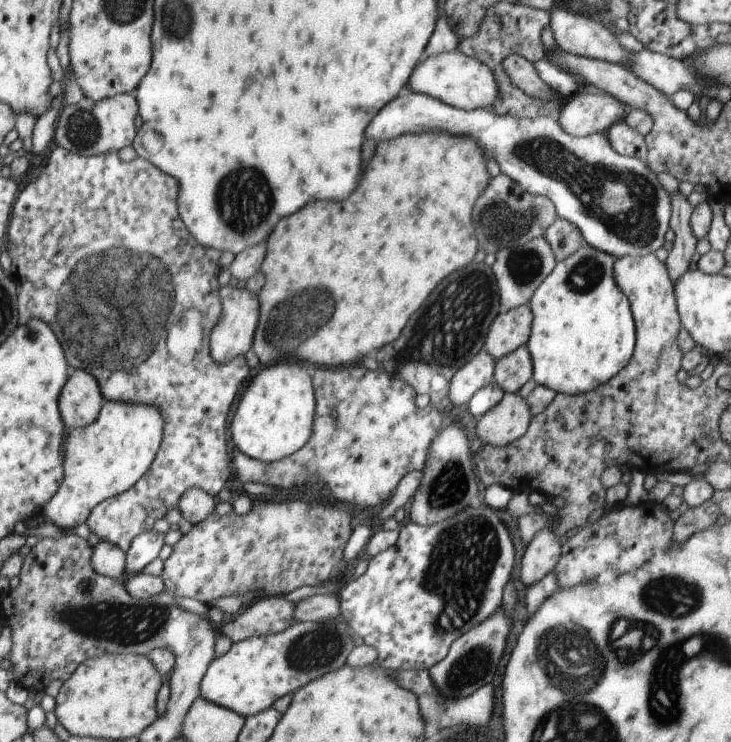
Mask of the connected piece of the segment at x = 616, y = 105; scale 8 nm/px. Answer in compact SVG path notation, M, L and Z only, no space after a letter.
M589 89L586 92L579 90L563 106L558 122L568 134L583 137L589 134L604 132L604 130L607 131L614 123L625 118L628 109L621 100L618 100L611 94L595 89Z

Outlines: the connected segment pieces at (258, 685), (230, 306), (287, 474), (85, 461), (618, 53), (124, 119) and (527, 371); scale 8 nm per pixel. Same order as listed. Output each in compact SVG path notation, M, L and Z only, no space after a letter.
M340 614L325 621L294 622L286 630L263 637L250 637L234 643L227 654L215 658L202 681L202 697L224 708L233 710L243 717L251 717L269 709L275 700L292 694L310 681L347 664L348 655L354 650L356 635Z
M225 285L220 288L221 317L209 336L209 349L217 363L225 363L236 355L245 355L253 346L253 338L259 323L259 293L246 288Z
M344 365L339 368L316 368L313 378L315 392L315 422L312 438L300 450L274 463L267 463L246 456L239 448L231 447L230 464L236 468L238 480L258 482L289 490L306 482L318 484L324 482L324 492L335 502L356 505L370 509L388 501L404 478L413 470L423 470L429 446L432 444L440 424L445 421L446 413L432 405L421 409L414 400L417 393L402 379L391 377L386 371L367 369L366 366Z
M106 400L106 410L102 410L102 418L97 418L92 425L71 429L65 444L65 478L61 488L45 504L40 517L56 526L68 530L83 522L87 522L94 508L107 498L116 497L132 488L156 460L163 434L164 419L161 410L146 403Z
M554 7L550 11L550 26L554 33L554 38L558 47L562 47L566 52L577 54L583 57L600 59L611 63L625 64L625 61L631 56L631 52L626 51L616 39L614 33L610 32L602 23L595 22L590 18L585 18L580 14L574 14L570 10L562 10Z
M124 93L97 103L82 97L78 103L64 104L55 124L53 138L62 148L87 157L118 151L135 141L138 103L130 93Z
M527 345L499 358L493 380L505 393L515 393L533 377L533 362Z

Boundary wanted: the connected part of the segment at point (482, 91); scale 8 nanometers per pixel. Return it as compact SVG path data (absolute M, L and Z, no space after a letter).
M458 49L425 58L414 67L406 84L414 93L422 93L450 106L471 111L488 108L497 101L500 90L493 72L479 60L466 56Z

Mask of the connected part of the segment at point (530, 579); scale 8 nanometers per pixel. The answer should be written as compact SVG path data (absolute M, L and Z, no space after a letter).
M549 526L540 529L526 545L526 551L520 562L521 580L530 586L542 580L546 574L555 570L562 554L559 536Z

